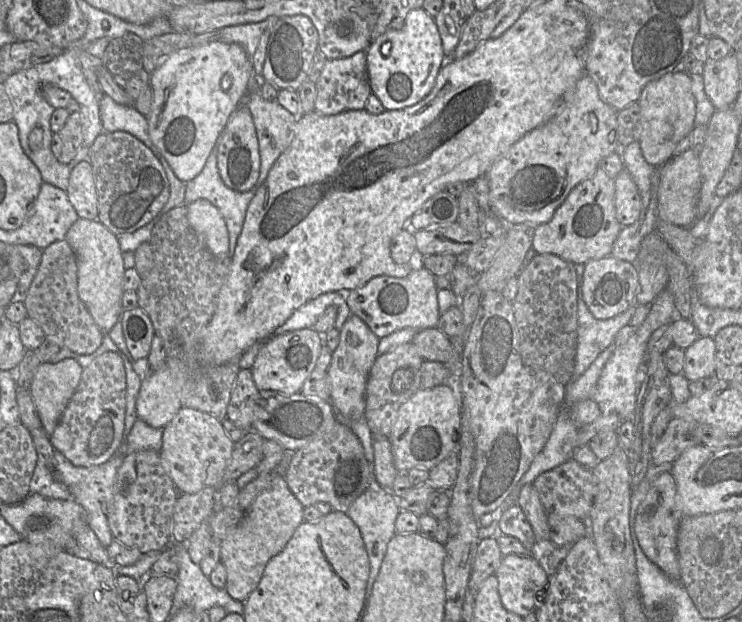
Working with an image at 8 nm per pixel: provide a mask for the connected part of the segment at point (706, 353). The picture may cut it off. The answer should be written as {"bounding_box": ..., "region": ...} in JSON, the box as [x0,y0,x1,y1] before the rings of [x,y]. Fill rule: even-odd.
{"bounding_box":[682,337,715,381],"region":[[[699,337],[684,350],[682,374],[688,381],[715,375],[715,343],[711,337]]]}

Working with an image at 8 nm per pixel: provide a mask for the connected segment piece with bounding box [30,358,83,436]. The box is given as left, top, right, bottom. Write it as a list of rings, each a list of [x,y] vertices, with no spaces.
[[[74,359],[56,364],[41,363],[30,387],[30,394],[42,427],[51,435],[79,385],[83,368]]]

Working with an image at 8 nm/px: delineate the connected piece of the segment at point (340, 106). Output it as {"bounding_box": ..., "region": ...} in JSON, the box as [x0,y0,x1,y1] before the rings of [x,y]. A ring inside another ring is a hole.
{"bounding_box":[314,51,371,115],"region":[[[358,51],[349,57],[329,59],[316,82],[314,111],[324,115],[335,115],[348,110],[362,110],[371,93],[366,51]]]}

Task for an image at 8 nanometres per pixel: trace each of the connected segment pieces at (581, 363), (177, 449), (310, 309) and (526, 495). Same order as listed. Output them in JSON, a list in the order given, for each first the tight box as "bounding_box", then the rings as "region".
[{"bounding_box":[572,281,636,381],"region":[[[577,281],[577,349],[575,366],[572,374],[572,381],[582,375],[587,368],[595,361],[595,359],[614,341],[618,331],[630,324],[630,321],[635,313],[636,302],[627,308],[623,313],[620,313],[608,319],[596,319],[589,311],[582,296],[582,285]]]},{"bounding_box":[161,407,234,494],"region":[[[182,407],[162,429],[161,463],[178,493],[195,494],[206,487],[218,488],[232,457],[234,442],[214,416]]]},{"bounding_box":[267,292,351,340],"region":[[[328,292],[321,294],[294,311],[285,323],[279,326],[267,340],[287,332],[313,328],[327,307],[331,305],[338,308],[338,315],[334,328],[341,330],[344,323],[351,315],[351,311],[345,298],[339,292]]]},{"bounding_box":[517,484,551,542],"region":[[[532,484],[524,485],[518,496],[517,505],[522,509],[531,525],[536,542],[551,542],[547,512],[545,511],[538,493]]]}]

